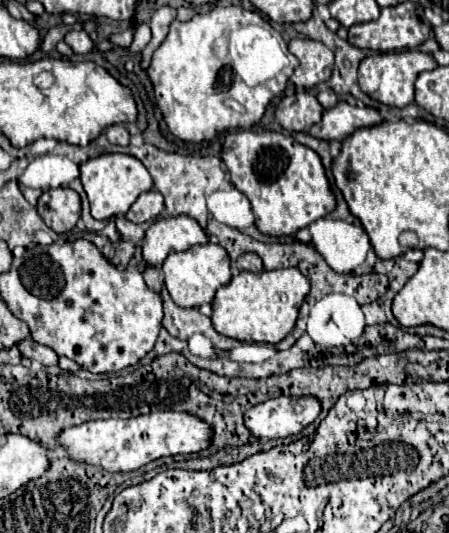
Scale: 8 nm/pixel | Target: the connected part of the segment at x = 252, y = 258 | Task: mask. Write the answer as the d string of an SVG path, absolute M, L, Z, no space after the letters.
M250 252L242 254L242 256L236 260L236 264L238 264L240 270L250 270L250 272L262 272L262 270L264 270L260 256L256 256L254 252L252 252L252 254L250 254Z

